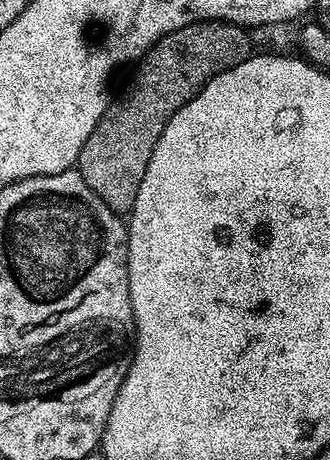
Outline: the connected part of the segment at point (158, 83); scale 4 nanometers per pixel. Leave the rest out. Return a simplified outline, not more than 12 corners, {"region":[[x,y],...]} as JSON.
{"region":[[202,19],[135,64],[78,170],[131,212],[170,117],[249,59],[249,32]]}

